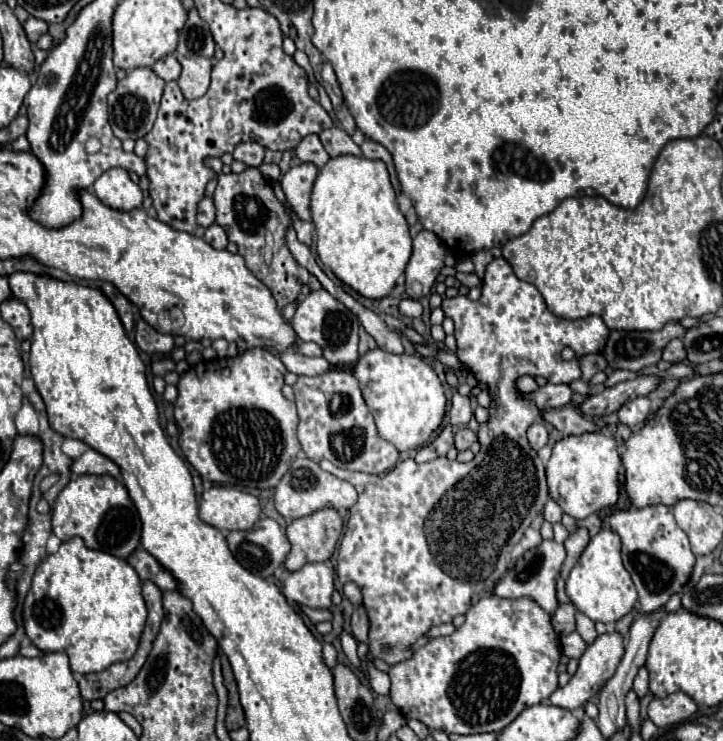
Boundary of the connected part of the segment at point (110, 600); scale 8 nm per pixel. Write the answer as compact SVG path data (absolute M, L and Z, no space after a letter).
M72 537L38 565L32 579L32 589L24 599L22 615L26 635L38 649L66 653L74 673L98 673L114 663L132 659L138 649L148 613L138 573L124 559L104 551L88 549L80 537Z

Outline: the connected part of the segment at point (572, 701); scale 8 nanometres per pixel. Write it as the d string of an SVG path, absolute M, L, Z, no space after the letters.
M610 631L610 633L598 635L594 639L594 643L590 643L586 647L586 651L582 653L582 657L578 659L578 669L570 677L570 681L550 695L550 703L558 705L558 707L564 707L564 709L570 709L570 711L584 707L586 701L592 695L596 695L598 689L608 681L608 677L614 675L614 671L616 671L616 667L618 667L622 657L624 657L624 637L618 631Z

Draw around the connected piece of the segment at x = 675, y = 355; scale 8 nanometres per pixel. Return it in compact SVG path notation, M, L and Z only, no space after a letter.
M672 339L672 343L668 343L668 347L664 349L662 359L670 361L670 363L682 363L682 361L686 361L686 349L684 349L682 339Z

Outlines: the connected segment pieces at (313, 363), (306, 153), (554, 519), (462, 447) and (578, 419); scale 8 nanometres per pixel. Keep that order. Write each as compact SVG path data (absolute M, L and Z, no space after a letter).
M286 351L284 355L276 353L282 363L286 365L286 369L294 375L322 375L322 373L328 373L330 371L330 363L324 359L324 357L306 357L298 351Z
M306 135L306 137L300 141L300 145L296 147L296 155L300 157L300 161L304 161L304 163L314 163L318 169L320 169L322 165L326 165L328 159L330 159L330 155L324 151L318 135Z
M548 499L546 507L544 507L544 519L546 519L546 521L550 521L550 523L558 523L558 521L560 521L560 517L562 517L562 509L558 507L558 503L556 503L556 501Z
M460 429L454 437L454 447L456 451L466 451L470 449L470 445L476 441L476 433L470 431L470 429Z
M566 405L560 409L546 409L544 421L552 423L564 435L582 435L582 433L590 433L590 431L602 431L592 419L578 413L578 409L574 405L572 407Z

